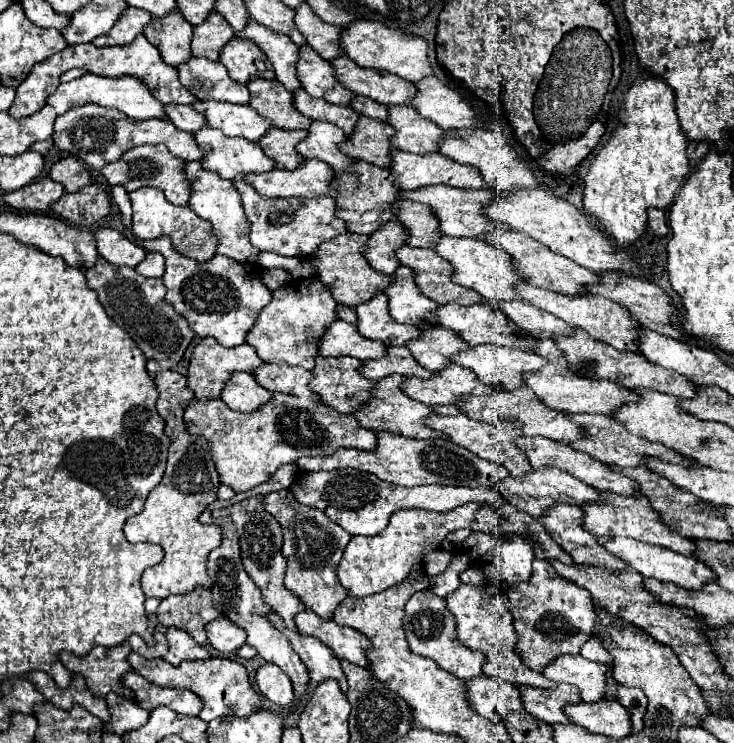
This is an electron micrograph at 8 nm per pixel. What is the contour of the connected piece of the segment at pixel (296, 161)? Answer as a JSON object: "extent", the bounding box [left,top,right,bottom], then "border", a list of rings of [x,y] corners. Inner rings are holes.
{"extent":[260,128,308,170],"border":[[[274,128],[264,136],[260,148],[266,152],[266,156],[272,156],[280,168],[286,170],[296,170],[302,162],[304,156],[296,152],[296,144],[308,136],[306,130],[278,130]]]}

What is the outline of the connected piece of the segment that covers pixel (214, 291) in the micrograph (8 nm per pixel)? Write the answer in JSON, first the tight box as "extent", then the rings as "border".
{"extent":[112,184,272,346],"border":[[[116,184],[112,186],[112,198],[118,204],[124,226],[128,230],[128,238],[136,244],[140,244],[146,250],[160,252],[166,258],[166,274],[162,276],[166,286],[166,300],[168,304],[174,304],[176,312],[182,312],[182,316],[188,320],[190,328],[200,338],[216,338],[222,346],[240,346],[246,342],[246,334],[254,326],[260,310],[272,300],[272,290],[268,290],[262,284],[260,270],[252,264],[240,264],[226,256],[214,256],[208,262],[196,262],[182,254],[178,254],[172,244],[168,242],[168,236],[162,236],[158,240],[138,240],[130,228],[132,228],[132,208],[130,198],[124,186]]]}

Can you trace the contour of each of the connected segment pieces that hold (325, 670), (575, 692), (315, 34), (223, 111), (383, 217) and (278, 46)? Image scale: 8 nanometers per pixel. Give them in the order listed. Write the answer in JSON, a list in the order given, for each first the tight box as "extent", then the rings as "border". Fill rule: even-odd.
[{"extent":[270,614,348,694],"border":[[[270,614],[270,620],[286,634],[288,642],[292,644],[292,648],[304,662],[312,684],[322,684],[324,680],[336,680],[336,682],[340,682],[340,690],[344,694],[348,692],[348,684],[346,684],[346,676],[342,672],[340,660],[334,656],[334,652],[328,646],[320,644],[312,636],[302,636],[300,632],[288,632],[288,628],[284,628],[284,624],[280,624],[276,614]]]},{"extent":[520,684,582,724],"border":[[[558,684],[554,688],[520,688],[524,708],[532,712],[538,720],[548,724],[570,724],[570,718],[564,712],[566,704],[582,702],[580,690],[570,684]]]},{"extent":[296,2,344,60],"border":[[[306,2],[300,8],[296,8],[296,28],[300,28],[300,32],[306,36],[308,44],[312,48],[316,48],[316,52],[320,56],[324,56],[326,60],[344,56],[344,50],[340,48],[342,28],[322,22]]]},{"extent":[192,102,270,142],"border":[[[196,102],[192,104],[208,120],[210,128],[220,128],[226,136],[242,136],[258,142],[270,128],[270,120],[256,114],[246,104],[226,104],[226,102]]]},{"extent":[336,162,400,234],"border":[[[356,162],[354,172],[344,172],[336,178],[338,198],[336,216],[348,222],[348,228],[356,234],[372,234],[380,230],[388,220],[396,216],[396,202],[400,200],[400,188],[394,182],[394,174],[388,168],[372,166],[368,162]]]},{"extent":[238,20,302,92],"border":[[[252,20],[252,24],[248,24],[248,32],[244,32],[244,36],[238,34],[238,38],[254,40],[260,50],[266,52],[268,60],[276,70],[276,80],[282,82],[288,92],[296,92],[302,86],[296,76],[298,46],[288,36],[272,32],[270,28],[264,28],[262,24],[256,24]]]}]

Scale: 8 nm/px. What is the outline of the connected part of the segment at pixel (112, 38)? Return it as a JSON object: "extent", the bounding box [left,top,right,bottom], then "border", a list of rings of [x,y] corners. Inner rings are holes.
{"extent":[92,8,152,46],"border":[[[128,8],[128,12],[124,16],[120,16],[120,20],[114,24],[114,28],[110,32],[106,32],[104,36],[98,36],[92,44],[96,46],[122,46],[122,44],[130,44],[138,34],[142,34],[144,26],[148,26],[148,22],[152,20],[152,14],[140,8]]]}

